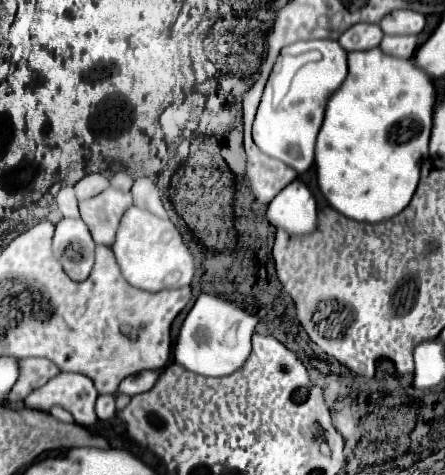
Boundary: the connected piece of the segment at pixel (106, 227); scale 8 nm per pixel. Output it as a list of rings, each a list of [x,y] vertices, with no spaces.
[[[108,188],[102,194],[82,200],[80,214],[96,244],[112,246],[122,214],[132,206],[132,194]]]

